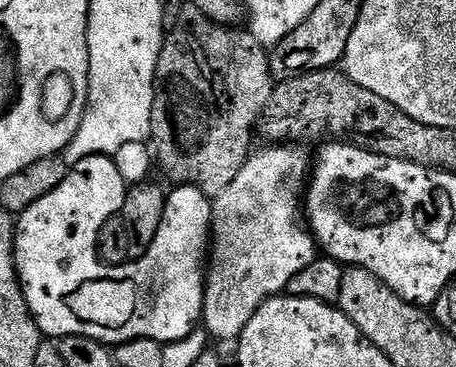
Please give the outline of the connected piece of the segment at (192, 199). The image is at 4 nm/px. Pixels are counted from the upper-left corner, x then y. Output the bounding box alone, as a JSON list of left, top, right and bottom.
[16,159,213,346]

